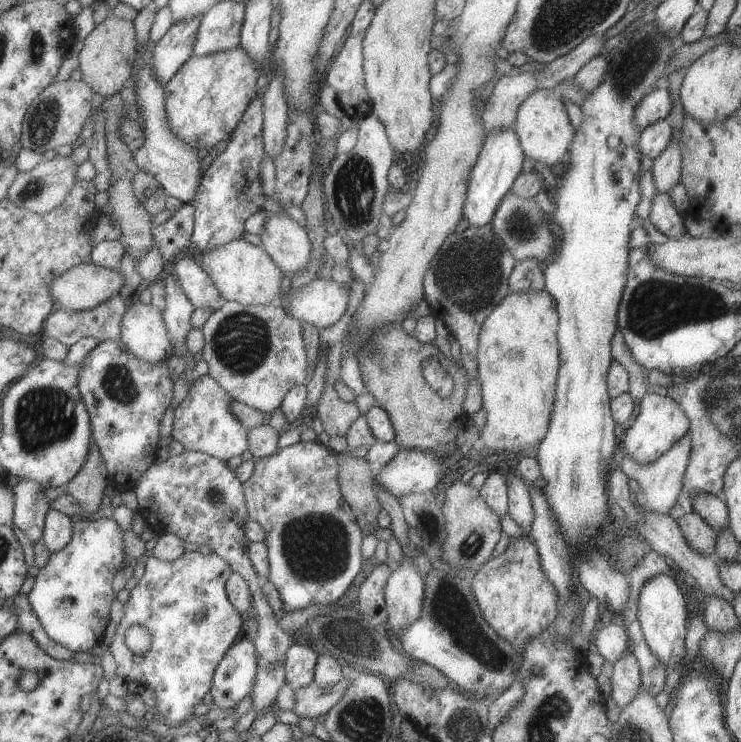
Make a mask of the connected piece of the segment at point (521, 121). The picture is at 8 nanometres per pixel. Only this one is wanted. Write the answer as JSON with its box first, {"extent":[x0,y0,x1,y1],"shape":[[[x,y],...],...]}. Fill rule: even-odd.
{"extent":[512,89,574,166],"shape":[[[537,89],[529,93],[517,107],[516,119],[512,126],[524,156],[545,166],[553,166],[561,160],[567,146],[574,138],[571,124],[565,113],[565,107],[560,96],[551,89]]]}

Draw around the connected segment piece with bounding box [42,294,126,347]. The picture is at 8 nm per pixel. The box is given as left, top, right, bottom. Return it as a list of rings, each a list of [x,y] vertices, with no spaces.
[[[111,295],[105,302],[90,309],[74,311],[55,306],[45,318],[43,336],[51,337],[66,347],[75,344],[80,338],[93,337],[98,341],[115,340],[120,338],[120,320],[125,309],[126,301],[119,295]]]

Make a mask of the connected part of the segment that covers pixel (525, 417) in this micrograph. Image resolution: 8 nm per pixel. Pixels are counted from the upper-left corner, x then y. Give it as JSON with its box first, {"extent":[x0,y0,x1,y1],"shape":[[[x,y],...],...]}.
{"extent":[476,289,560,455],"shape":[[[544,289],[509,293],[482,322],[478,334],[476,361],[486,423],[479,432],[479,438],[483,441],[484,446],[493,452],[499,453],[507,450],[514,454],[529,455],[534,453],[536,446],[545,436],[560,365],[558,340],[556,339],[557,325],[558,313],[555,302]]]}

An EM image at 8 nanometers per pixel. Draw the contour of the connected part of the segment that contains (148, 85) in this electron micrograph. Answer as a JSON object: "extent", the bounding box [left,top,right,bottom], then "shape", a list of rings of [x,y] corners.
{"extent":[132,41,202,205],"shape":[[[147,41],[145,44],[136,45],[136,59],[132,64],[132,80],[134,81],[134,95],[136,106],[142,117],[142,131],[144,134],[143,144],[132,151],[132,157],[139,169],[149,173],[158,183],[166,195],[175,197],[183,205],[193,202],[196,188],[199,186],[202,173],[199,171],[197,149],[186,145],[170,129],[166,119],[164,107],[164,87],[155,79],[152,69],[152,50],[154,42]]]}

